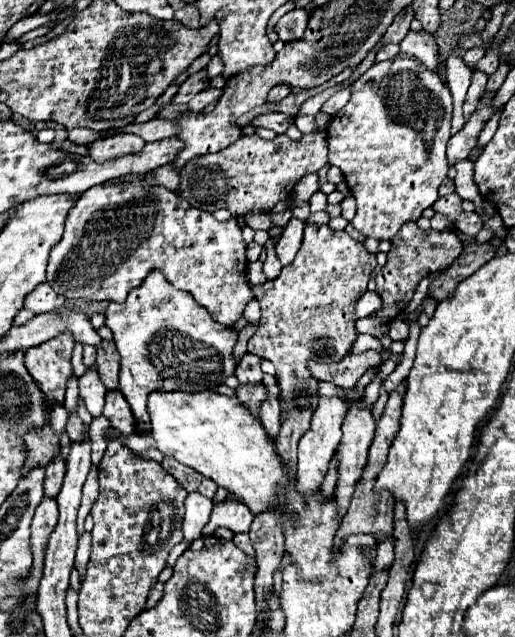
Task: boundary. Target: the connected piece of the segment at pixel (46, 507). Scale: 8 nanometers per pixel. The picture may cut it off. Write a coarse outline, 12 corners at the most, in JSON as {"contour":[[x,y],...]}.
{"contour":[[44,498],[32,520],[32,574],[22,582],[26,596],[38,588],[44,548],[56,528],[56,500]]}

